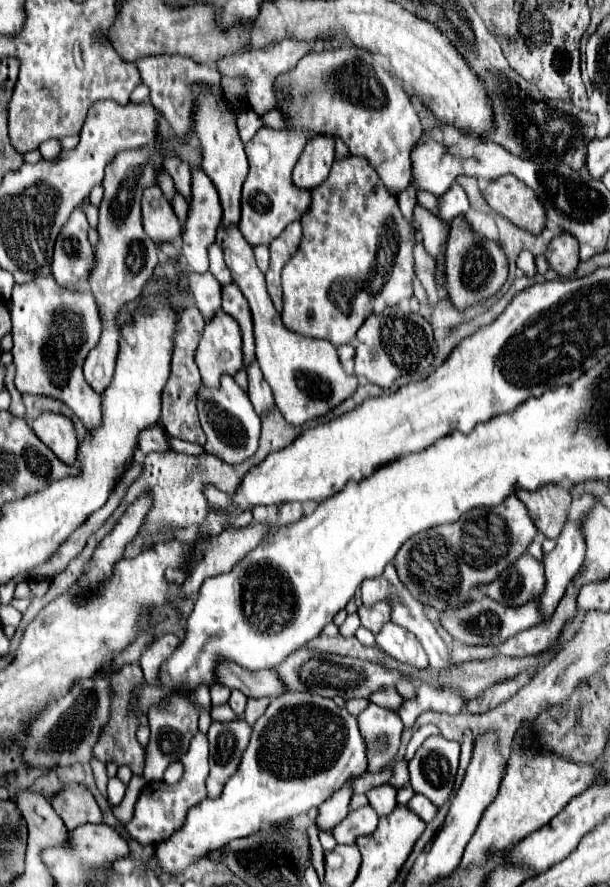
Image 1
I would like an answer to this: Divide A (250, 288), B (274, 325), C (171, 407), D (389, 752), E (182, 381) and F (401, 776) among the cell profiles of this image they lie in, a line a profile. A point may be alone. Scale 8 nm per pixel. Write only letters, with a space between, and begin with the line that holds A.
A B
C E
D
F

